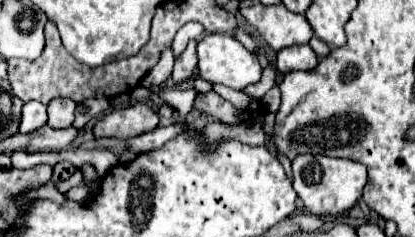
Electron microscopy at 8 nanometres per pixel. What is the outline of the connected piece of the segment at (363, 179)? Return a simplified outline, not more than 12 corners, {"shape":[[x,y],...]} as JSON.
{"shape":[[299,154],[293,188],[307,212],[337,216],[361,198],[359,162]]}

